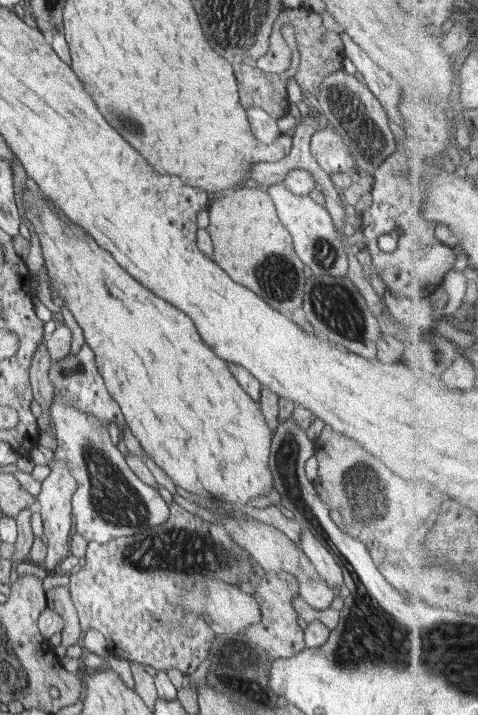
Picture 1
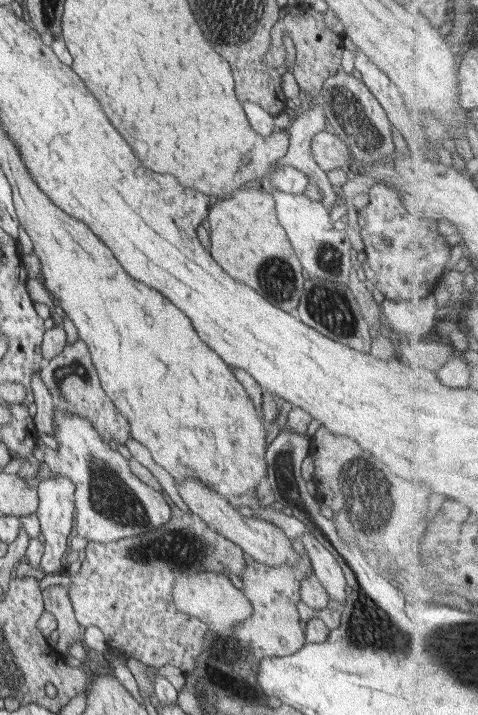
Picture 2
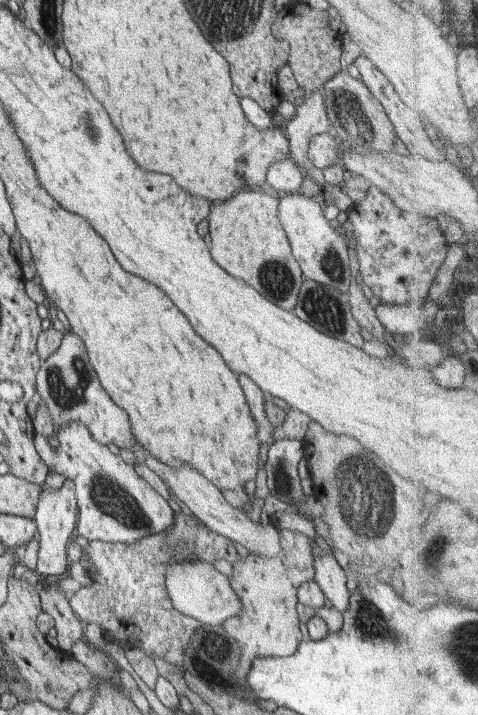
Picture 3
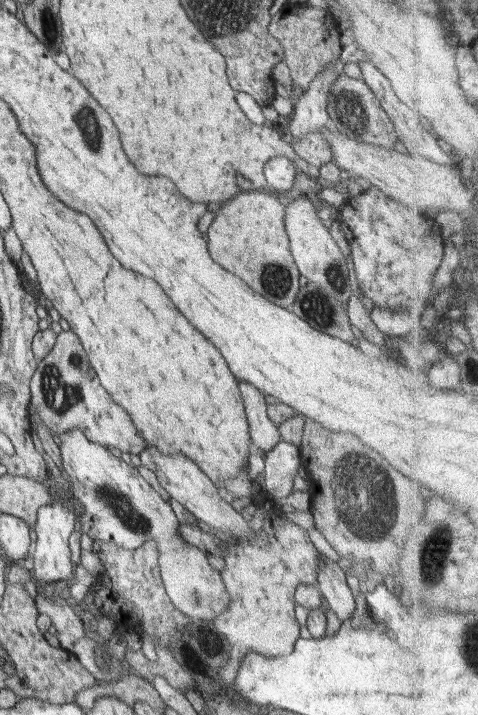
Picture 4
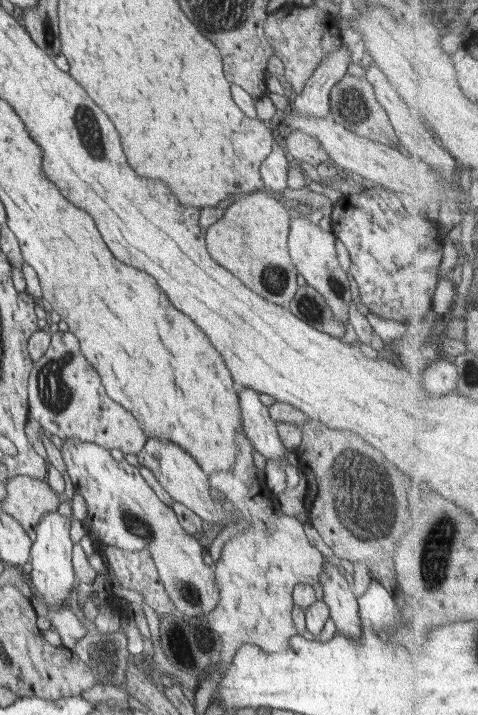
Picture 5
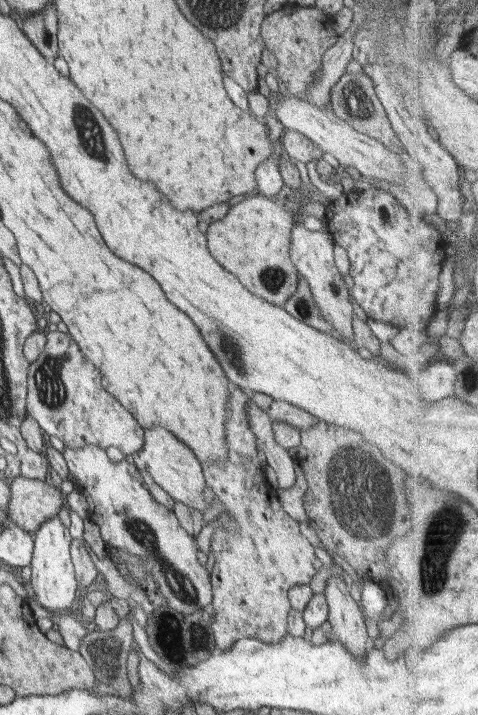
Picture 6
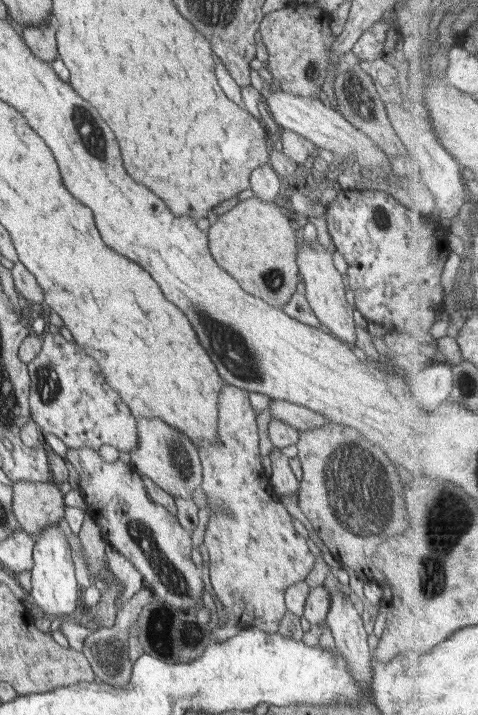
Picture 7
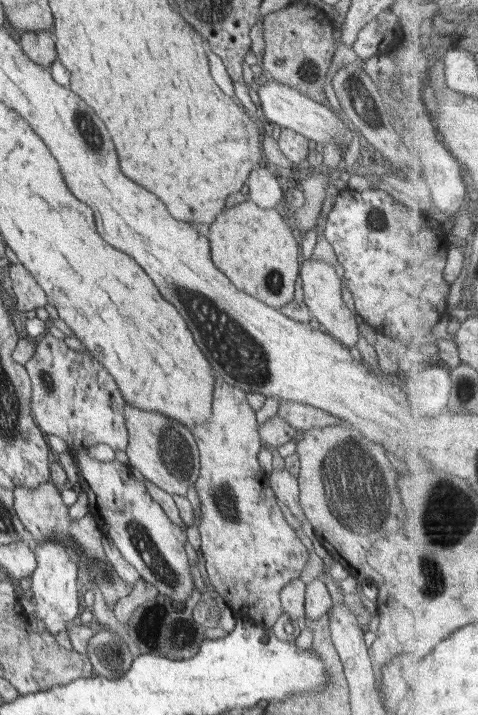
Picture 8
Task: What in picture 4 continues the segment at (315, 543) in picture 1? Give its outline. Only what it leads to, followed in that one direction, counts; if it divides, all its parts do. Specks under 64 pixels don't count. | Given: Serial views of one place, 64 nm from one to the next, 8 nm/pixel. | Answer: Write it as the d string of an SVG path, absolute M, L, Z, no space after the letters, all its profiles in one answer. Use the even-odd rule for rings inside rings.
M322 556L319 562L316 584L336 616L342 621L348 620L355 609L355 595L351 590L349 575L334 560Z

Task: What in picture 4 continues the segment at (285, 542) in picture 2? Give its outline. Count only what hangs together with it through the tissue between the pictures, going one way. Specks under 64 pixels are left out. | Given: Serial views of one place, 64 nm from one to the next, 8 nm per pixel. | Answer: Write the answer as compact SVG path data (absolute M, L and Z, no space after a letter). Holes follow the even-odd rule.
M149 445L139 453L139 457L141 464L154 472L168 494L188 511L191 511L197 519L235 539L253 538L255 536L255 531L248 525L248 521L242 517L241 512L237 512L232 507L230 499L208 478L207 474L200 470L200 467L193 460L186 458L179 452L162 454L155 446Z

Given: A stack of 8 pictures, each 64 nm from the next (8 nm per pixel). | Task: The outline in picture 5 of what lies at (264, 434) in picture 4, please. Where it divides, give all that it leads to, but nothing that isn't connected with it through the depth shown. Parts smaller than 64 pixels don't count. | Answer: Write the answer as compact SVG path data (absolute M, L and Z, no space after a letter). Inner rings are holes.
M243 387L238 397L243 430L252 447L267 460L278 461L285 468L287 486L294 488L300 480L299 468L290 466L285 460L286 448L280 440L275 423L270 418L269 407L260 401L258 393L251 388Z

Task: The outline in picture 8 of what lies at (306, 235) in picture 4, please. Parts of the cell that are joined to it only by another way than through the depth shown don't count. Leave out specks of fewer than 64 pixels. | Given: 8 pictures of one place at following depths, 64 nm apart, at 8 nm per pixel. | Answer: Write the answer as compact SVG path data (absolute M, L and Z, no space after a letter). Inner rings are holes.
M312 257L309 260L303 259L301 263L299 275L302 280L304 301L313 319L320 322L322 330L332 335L340 344L348 348L356 347L360 334L358 324L352 310L346 306L342 299L342 279L336 273L335 267L328 262Z

